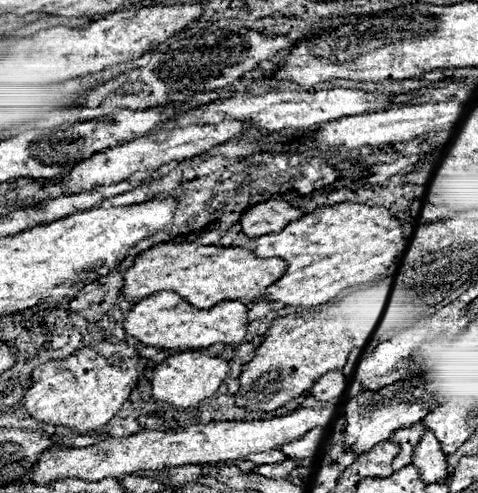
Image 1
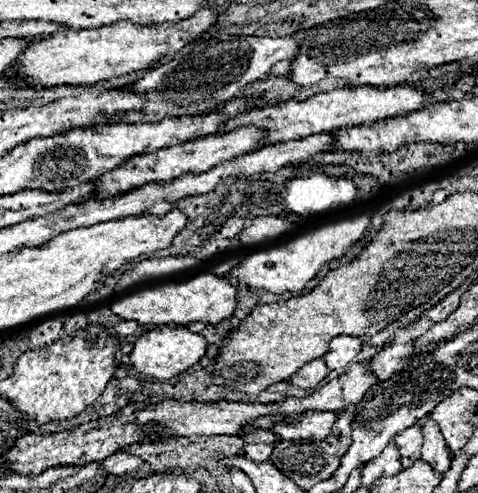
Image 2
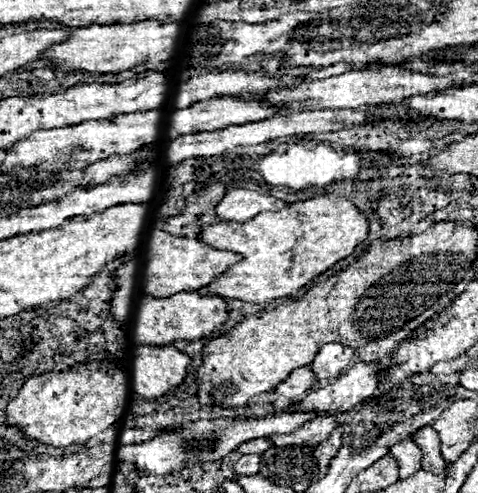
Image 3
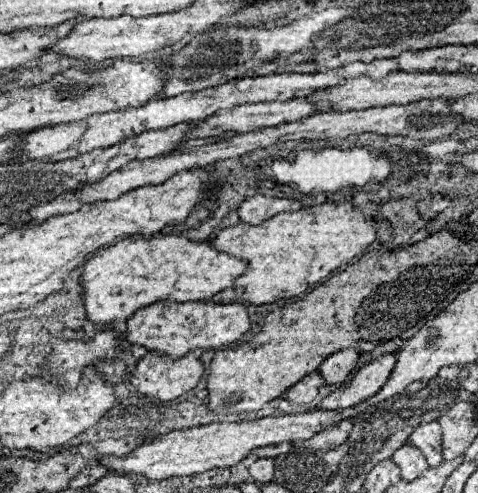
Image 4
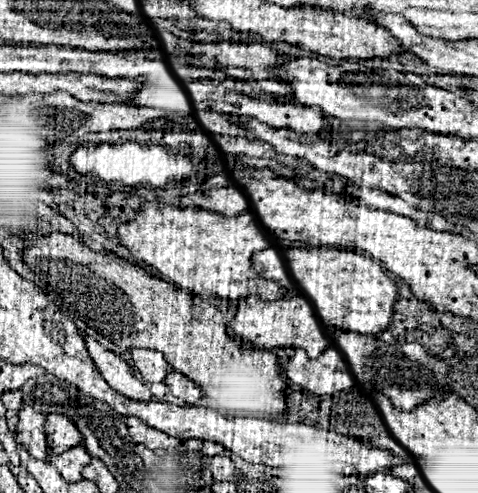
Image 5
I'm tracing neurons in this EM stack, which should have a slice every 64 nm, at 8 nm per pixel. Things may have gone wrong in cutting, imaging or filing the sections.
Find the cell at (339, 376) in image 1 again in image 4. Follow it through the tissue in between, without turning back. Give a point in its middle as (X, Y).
(305, 392)

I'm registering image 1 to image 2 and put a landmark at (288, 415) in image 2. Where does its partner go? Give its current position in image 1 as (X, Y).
(307, 433)

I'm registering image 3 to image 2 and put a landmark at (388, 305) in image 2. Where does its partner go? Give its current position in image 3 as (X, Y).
(383, 317)

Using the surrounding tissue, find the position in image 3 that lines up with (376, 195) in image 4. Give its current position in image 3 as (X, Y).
(365, 193)

